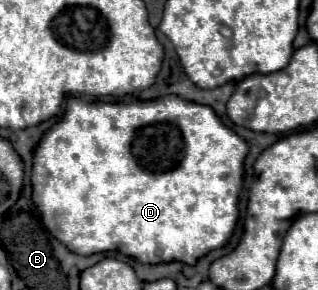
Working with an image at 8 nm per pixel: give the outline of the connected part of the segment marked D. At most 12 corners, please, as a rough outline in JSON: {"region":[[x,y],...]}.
{"region":[[179,96],[69,98],[33,202],[75,254],[195,264],[247,144]]}

